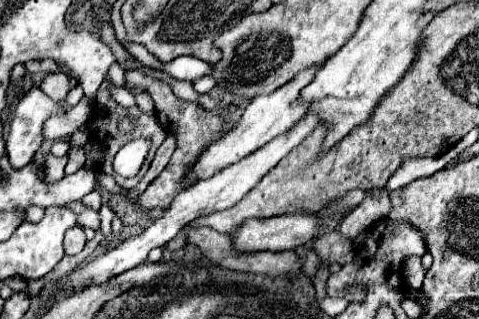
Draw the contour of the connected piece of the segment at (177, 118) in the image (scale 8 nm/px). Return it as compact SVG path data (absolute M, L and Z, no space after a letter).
M126 72L126 88L128 90L134 90L134 88L140 88L142 92L150 94L150 98L154 100L154 108L156 108L156 118L160 122L160 126L166 130L166 132L172 132L176 134L178 138L178 146L176 146L176 152L172 154L168 166L162 170L162 174L152 180L146 188L146 192L140 196L140 202L144 208L168 208L170 202L176 198L176 194L180 194L182 190L186 190L192 182L190 182L190 176L192 176L192 166L196 162L196 158L206 150L208 144L212 144L212 140L218 140L226 130L226 124L212 112L204 110L200 104L194 104L194 102L186 102L182 98L178 98L172 88L158 80L158 78L152 78L148 74L142 74L142 72Z

